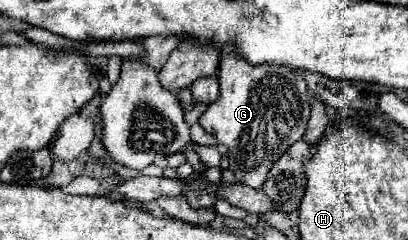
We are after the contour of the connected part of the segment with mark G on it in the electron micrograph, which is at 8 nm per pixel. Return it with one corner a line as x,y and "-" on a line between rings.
227,48
227,52
221,52
219,84
219,100
207,106
199,124
205,132
215,136
217,144
229,148
229,168
235,180
261,190
275,160
305,134
311,110
311,96
305,88
305,80
297,70
287,66
253,66

